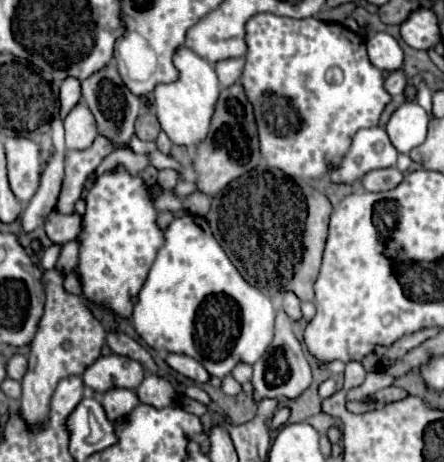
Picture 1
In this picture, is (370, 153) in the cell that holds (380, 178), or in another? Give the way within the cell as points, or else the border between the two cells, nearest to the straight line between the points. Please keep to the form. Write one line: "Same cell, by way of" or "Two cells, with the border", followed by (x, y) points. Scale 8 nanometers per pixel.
Two cells, with the border (361, 180), (361, 177), (363, 177), (363, 175), (365, 175), (365, 173), (368, 173), (369, 171), (396, 166)

